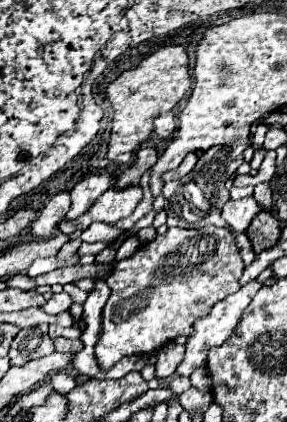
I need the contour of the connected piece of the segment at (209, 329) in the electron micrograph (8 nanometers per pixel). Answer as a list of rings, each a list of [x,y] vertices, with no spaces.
[[[250,280],[250,282],[248,282],[246,286],[242,286],[236,294],[232,294],[232,296],[224,298],[222,302],[218,302],[206,318],[200,318],[200,320],[194,324],[194,334],[192,334],[192,338],[188,338],[188,342],[186,342],[186,356],[184,356],[184,362],[182,362],[182,366],[178,366],[178,370],[176,370],[178,376],[190,376],[196,368],[204,366],[208,350],[214,348],[214,346],[222,346],[222,344],[226,342],[226,338],[234,332],[234,328],[236,328],[236,324],[238,324],[238,320],[240,320],[244,308],[250,304],[250,300],[254,298],[256,290],[260,290],[260,288],[262,288],[260,282]]]

